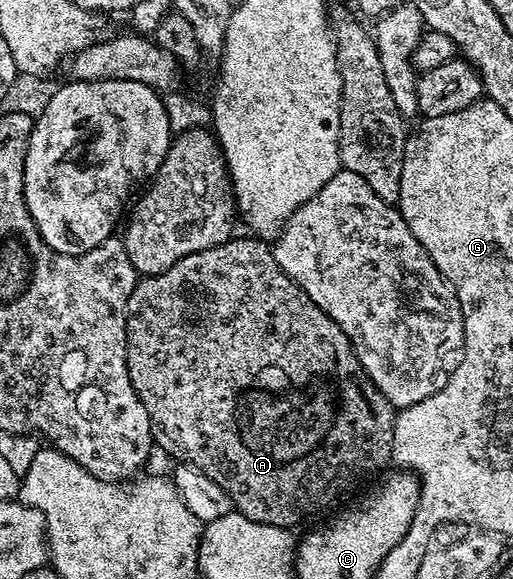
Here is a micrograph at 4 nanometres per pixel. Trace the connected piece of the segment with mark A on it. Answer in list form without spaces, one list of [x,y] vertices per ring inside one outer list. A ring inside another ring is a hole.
[[[233,238],[210,250],[186,254],[186,258],[174,262],[170,270],[137,279],[126,306],[128,373],[142,406],[146,406],[148,417],[152,419],[152,439],[159,451],[161,448],[173,456],[173,461],[187,462],[202,470],[202,474],[214,478],[214,482],[218,482],[218,486],[222,486],[222,490],[226,490],[232,497],[233,509],[250,518],[250,522],[292,530],[295,524],[302,523],[307,516],[330,507],[351,484],[375,472],[383,473],[389,467],[387,464],[392,460],[397,409],[376,389],[366,370],[362,370],[362,362],[358,362],[358,354],[352,349],[352,343],[338,322],[327,316],[280,269],[275,251],[269,245],[267,248],[263,239],[248,239],[252,240]]]

